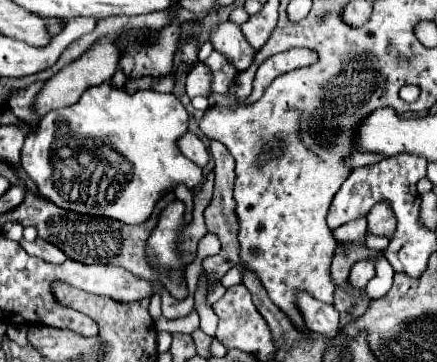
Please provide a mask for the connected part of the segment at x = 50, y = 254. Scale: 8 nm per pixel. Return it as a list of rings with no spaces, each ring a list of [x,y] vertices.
[[[26,239],[24,241],[20,241],[20,245],[30,253],[30,255],[36,255],[36,257],[40,257],[40,259],[44,259],[44,261],[50,261],[50,263],[64,263],[68,257],[56,247],[56,245],[52,245],[52,243],[48,243],[46,239],[36,239],[36,241],[32,241],[32,243],[28,243]]]

